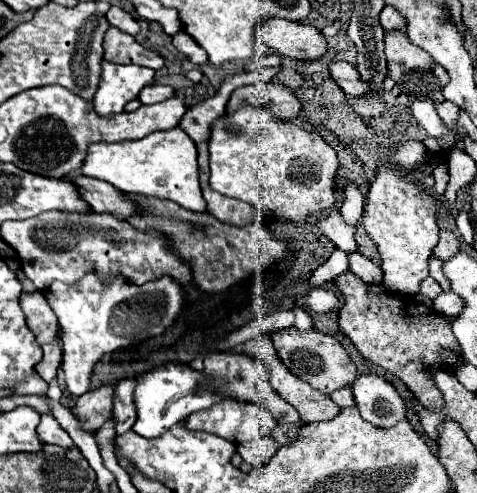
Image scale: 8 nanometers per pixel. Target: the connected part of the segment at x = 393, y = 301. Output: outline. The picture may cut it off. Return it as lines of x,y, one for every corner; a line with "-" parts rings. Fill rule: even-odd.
346,272
334,282
346,300
340,310
340,330
354,342
358,352
366,360
398,376
424,406
440,410
444,406
444,398
440,396
432,376
428,376
428,368
432,368
432,364
444,368
440,362
442,348
452,348
460,354
460,346
456,346
452,328
448,324
452,318
442,318
440,314
422,314
414,296
394,292
376,294
354,272

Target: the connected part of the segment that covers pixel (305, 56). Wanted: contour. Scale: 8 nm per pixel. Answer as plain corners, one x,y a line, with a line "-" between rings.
284,18
262,20
256,28
256,38
280,56
296,60
314,60
326,52
326,40
320,30

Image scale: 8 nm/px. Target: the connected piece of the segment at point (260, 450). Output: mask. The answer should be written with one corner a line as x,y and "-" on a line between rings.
266,436
260,440
238,444
236,452
242,456
244,462
248,462
252,466
260,466
260,464
266,464
276,454
276,450
278,450
278,444
274,442
274,438

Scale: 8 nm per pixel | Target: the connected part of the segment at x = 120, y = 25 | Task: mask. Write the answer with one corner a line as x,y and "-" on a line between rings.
112,6
108,10
108,22
118,30
128,32
132,36
137,35
140,31
138,22
128,12
124,12
120,6

